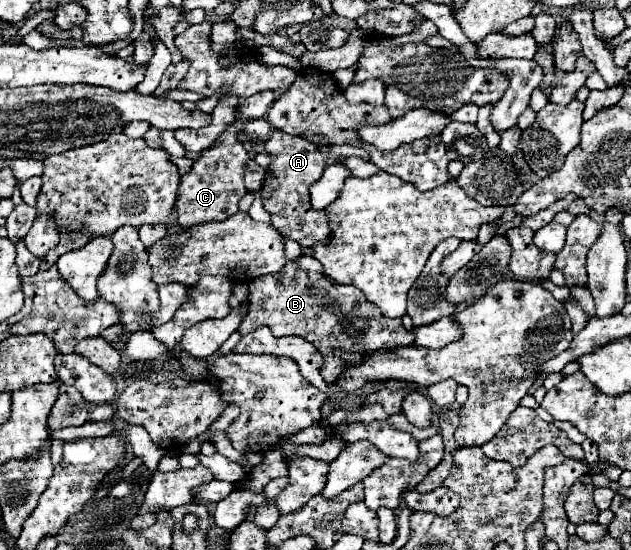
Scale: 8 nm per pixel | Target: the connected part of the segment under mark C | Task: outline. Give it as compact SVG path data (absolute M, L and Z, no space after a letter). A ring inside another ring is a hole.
M237 123L229 125L229 129L219 137L219 141L211 149L201 153L201 159L193 163L191 171L181 175L177 213L179 213L179 225L183 229L189 229L197 223L207 223L207 221L225 221L239 209L237 201L247 193L243 185L243 175L249 161L249 153L241 145L237 133L239 133Z

